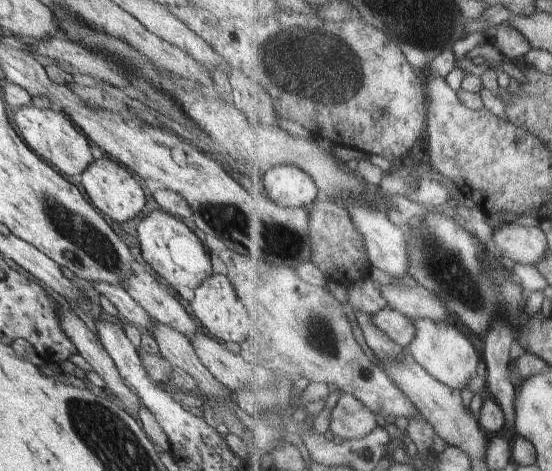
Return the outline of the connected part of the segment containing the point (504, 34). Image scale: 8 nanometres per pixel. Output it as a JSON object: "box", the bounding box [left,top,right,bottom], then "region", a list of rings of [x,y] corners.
{"box":[494,19,532,61],"region":[[[512,19],[501,22],[497,30],[494,43],[502,50],[506,58],[517,61],[532,50],[532,41],[512,22]]]}

